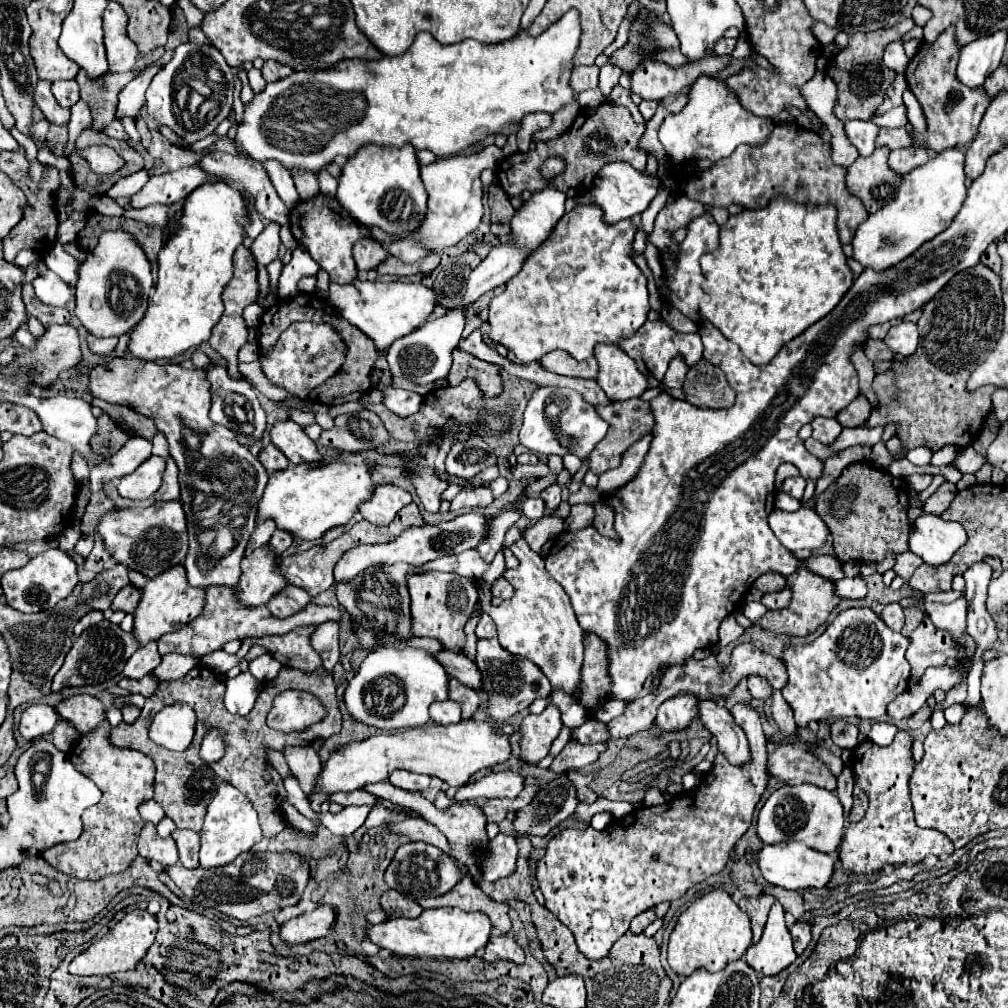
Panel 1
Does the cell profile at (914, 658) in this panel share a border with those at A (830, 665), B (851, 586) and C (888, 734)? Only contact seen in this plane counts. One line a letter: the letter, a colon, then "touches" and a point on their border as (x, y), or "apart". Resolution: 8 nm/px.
A: touches (908, 662)
B: apart
C: apart

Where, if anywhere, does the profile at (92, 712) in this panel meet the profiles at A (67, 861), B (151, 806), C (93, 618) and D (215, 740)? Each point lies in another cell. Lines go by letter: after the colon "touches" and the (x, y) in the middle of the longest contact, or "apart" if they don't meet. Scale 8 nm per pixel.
A: touches (94, 728)
B: apart
C: apart
D: apart

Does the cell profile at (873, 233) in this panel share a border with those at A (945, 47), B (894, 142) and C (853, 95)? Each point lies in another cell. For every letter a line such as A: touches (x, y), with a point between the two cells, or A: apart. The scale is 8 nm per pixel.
A: touches (950, 147)
B: apart
C: apart

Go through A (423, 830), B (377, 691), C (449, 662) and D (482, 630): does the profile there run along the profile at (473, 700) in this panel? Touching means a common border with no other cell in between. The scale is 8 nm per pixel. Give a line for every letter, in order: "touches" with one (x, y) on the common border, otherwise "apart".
A: apart
B: touches (447, 687)
C: touches (464, 683)
D: apart

